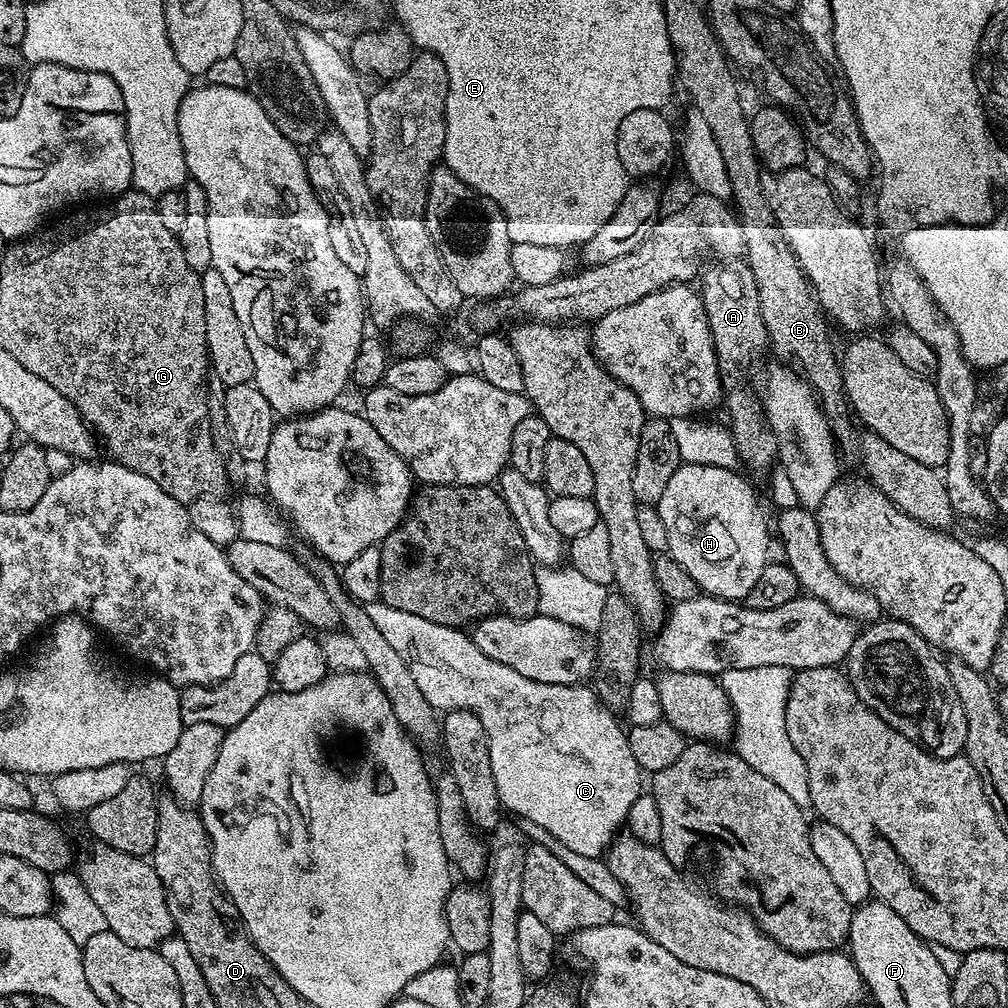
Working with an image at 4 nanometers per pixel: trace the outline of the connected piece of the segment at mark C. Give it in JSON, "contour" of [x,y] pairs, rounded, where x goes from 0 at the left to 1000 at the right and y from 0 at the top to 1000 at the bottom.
{"contour":[[[378,594],[360,600],[360,603],[363,609],[367,611],[367,617],[371,617],[371,621],[375,621],[379,633],[383,633],[383,637],[387,637],[391,649],[396,649],[403,657],[407,669],[411,669],[411,677],[414,679],[415,685],[419,685],[419,689],[423,692],[423,696],[427,696],[429,702],[440,706],[463,704],[472,709],[478,716],[486,740],[486,764],[490,764],[490,780],[494,780],[494,792],[497,799],[503,805],[505,802],[512,809],[512,812],[534,815],[534,819],[546,823],[546,827],[550,827],[550,831],[554,831],[554,835],[558,835],[558,839],[565,839],[565,843],[570,843],[573,847],[581,847],[581,851],[598,850],[612,822],[622,814],[625,800],[629,800],[631,790],[637,786],[637,781],[635,781],[637,767],[633,756],[629,756],[629,747],[625,745],[625,736],[620,719],[618,717],[615,719],[611,715],[611,710],[607,707],[610,705],[600,698],[588,684],[586,687],[583,681],[579,679],[530,677],[530,673],[522,673],[522,669],[514,669],[514,665],[510,665],[498,657],[490,657],[486,653],[482,653],[482,649],[478,649],[478,645],[474,645],[474,641],[468,636],[467,630],[459,622],[427,617],[427,613],[415,613],[415,609],[407,609],[403,605],[391,605],[391,601],[383,601]]]}

